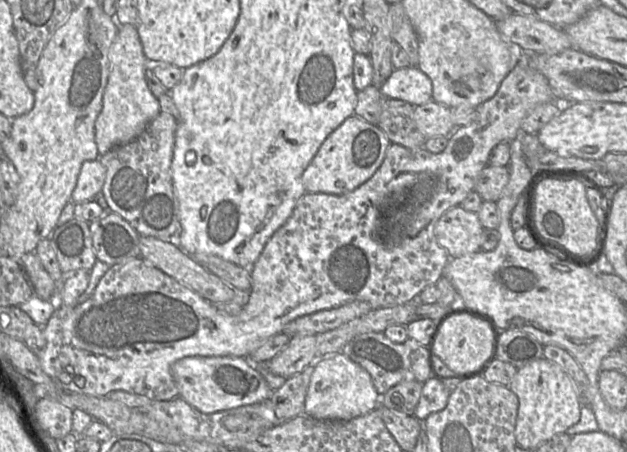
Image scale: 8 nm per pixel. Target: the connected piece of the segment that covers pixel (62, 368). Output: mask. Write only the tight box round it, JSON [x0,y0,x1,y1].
[36,51,556,401]

